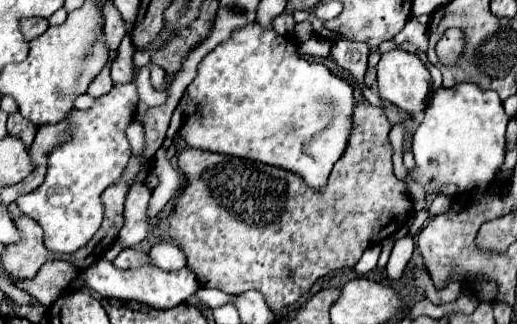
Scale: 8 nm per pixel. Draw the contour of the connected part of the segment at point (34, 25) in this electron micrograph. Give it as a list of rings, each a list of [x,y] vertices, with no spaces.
[[[30,17],[30,19],[24,19],[20,21],[22,23],[22,33],[24,33],[24,39],[30,43],[32,39],[40,37],[46,29],[48,29],[48,19],[36,19],[36,17]]]

